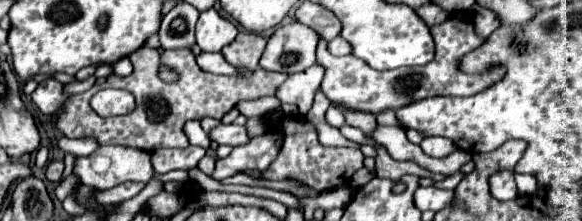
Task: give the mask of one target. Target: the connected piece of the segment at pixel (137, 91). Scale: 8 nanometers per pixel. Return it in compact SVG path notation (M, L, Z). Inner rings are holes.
M142 47L136 53L130 55L134 71L128 77L108 75L104 85L96 85L90 91L84 91L80 95L72 95L64 107L62 113L56 115L56 127L66 133L66 137L96 137L100 145L126 145L136 147L142 151L154 151L160 147L188 147L188 137L184 133L186 121L202 121L204 117L222 119L232 107L236 107L242 99L258 99L264 95L274 95L274 89L288 77L286 73L274 73L266 69L258 69L252 75L240 79L240 77L226 77L226 75L214 75L206 73L198 67L196 57L188 49L174 49L174 51L160 51L152 47ZM166 65L168 69L178 73L178 81L164 83L158 77L158 69ZM114 87L114 89L126 89L136 97L136 107L128 115L120 117L100 117L92 111L90 99L98 89Z

